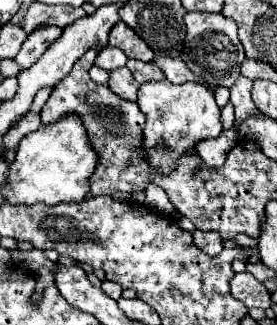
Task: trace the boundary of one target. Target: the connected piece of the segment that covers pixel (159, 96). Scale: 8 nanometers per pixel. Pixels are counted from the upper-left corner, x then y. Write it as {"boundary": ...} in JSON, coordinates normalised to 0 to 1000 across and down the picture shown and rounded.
{"boundary":[[[603,243],[516,255],[502,268],[495,323],[531,360],[516,397],[531,495],[552,508],[552,526],[574,532],[617,526],[617,508],[632,508],[661,471],[697,471],[718,434],[783,422],[805,403],[798,335],[776,317],[769,280],[711,249],[661,262],[625,262]]]}

